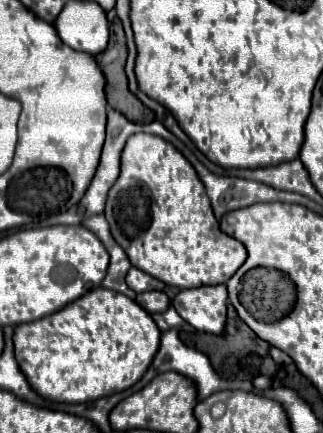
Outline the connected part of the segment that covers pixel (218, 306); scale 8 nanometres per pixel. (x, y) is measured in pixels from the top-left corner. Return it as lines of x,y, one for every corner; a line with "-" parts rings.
218,284
180,290
174,296
172,306
196,330
222,334
226,322
226,300
228,300
226,286

